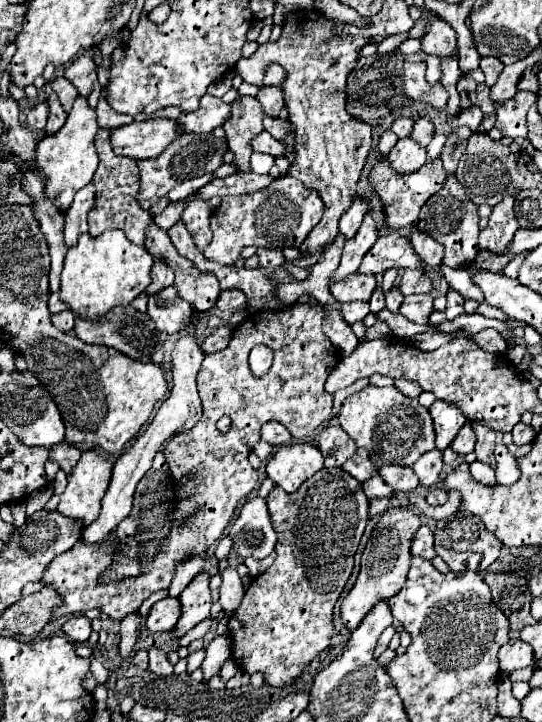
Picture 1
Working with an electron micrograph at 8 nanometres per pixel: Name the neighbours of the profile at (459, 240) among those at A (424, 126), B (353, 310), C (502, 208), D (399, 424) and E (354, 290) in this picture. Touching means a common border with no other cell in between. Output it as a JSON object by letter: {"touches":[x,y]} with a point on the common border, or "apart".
{"A":"apart","B":"apart","C":{"touches":[477,240]},"D":"apart","E":"apart"}

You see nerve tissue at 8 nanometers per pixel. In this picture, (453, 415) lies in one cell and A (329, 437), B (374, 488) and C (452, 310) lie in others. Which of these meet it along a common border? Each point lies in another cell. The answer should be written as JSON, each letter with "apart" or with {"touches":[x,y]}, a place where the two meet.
{"A":"apart","B":"apart","C":"apart"}

